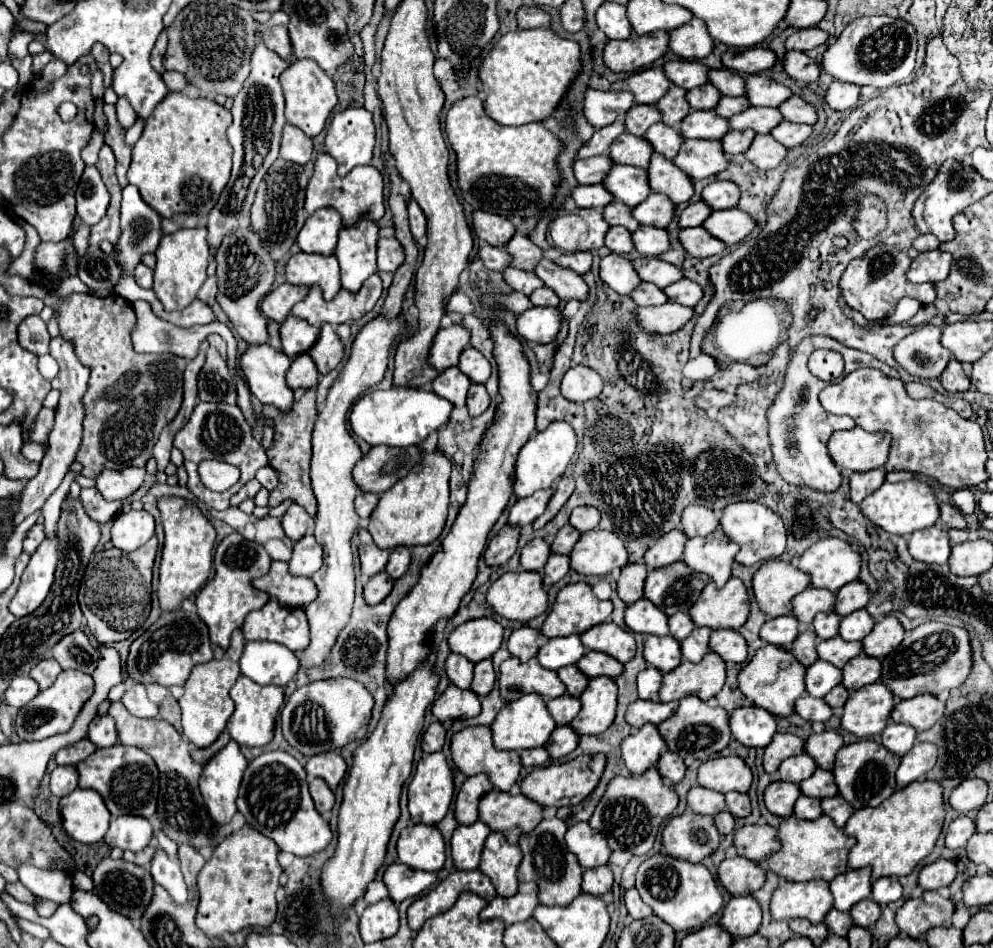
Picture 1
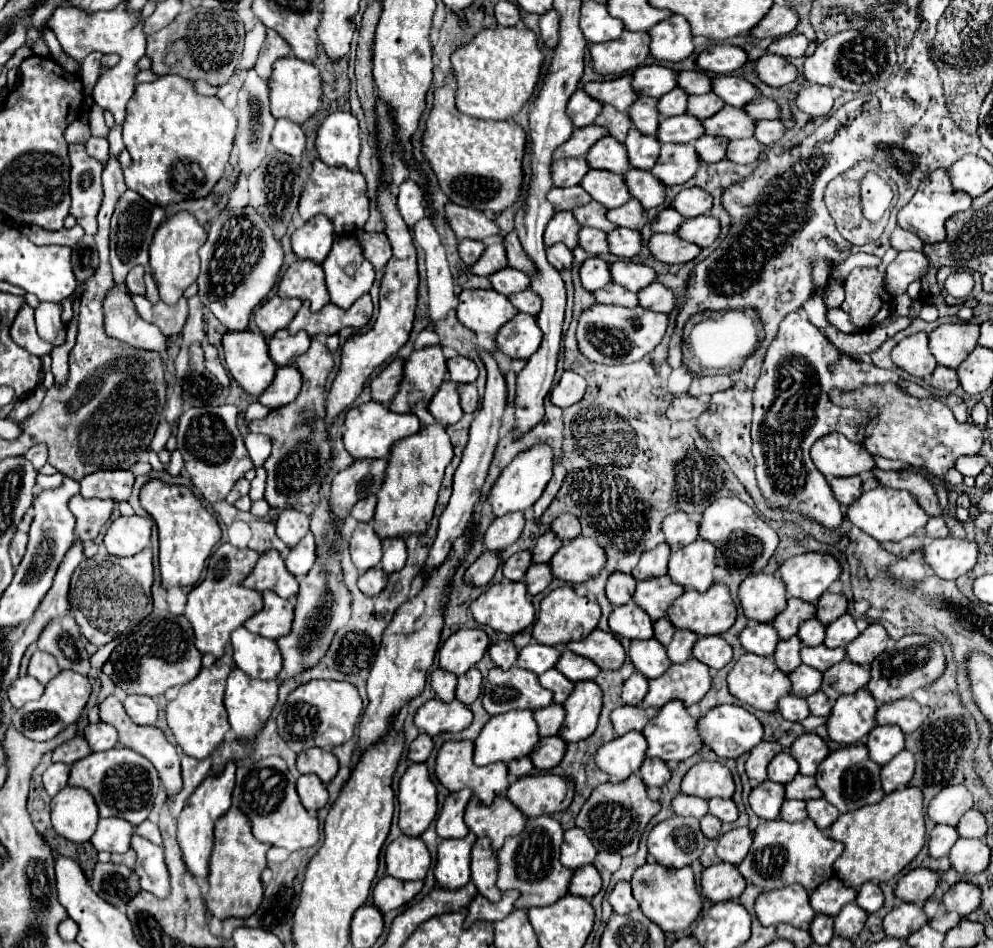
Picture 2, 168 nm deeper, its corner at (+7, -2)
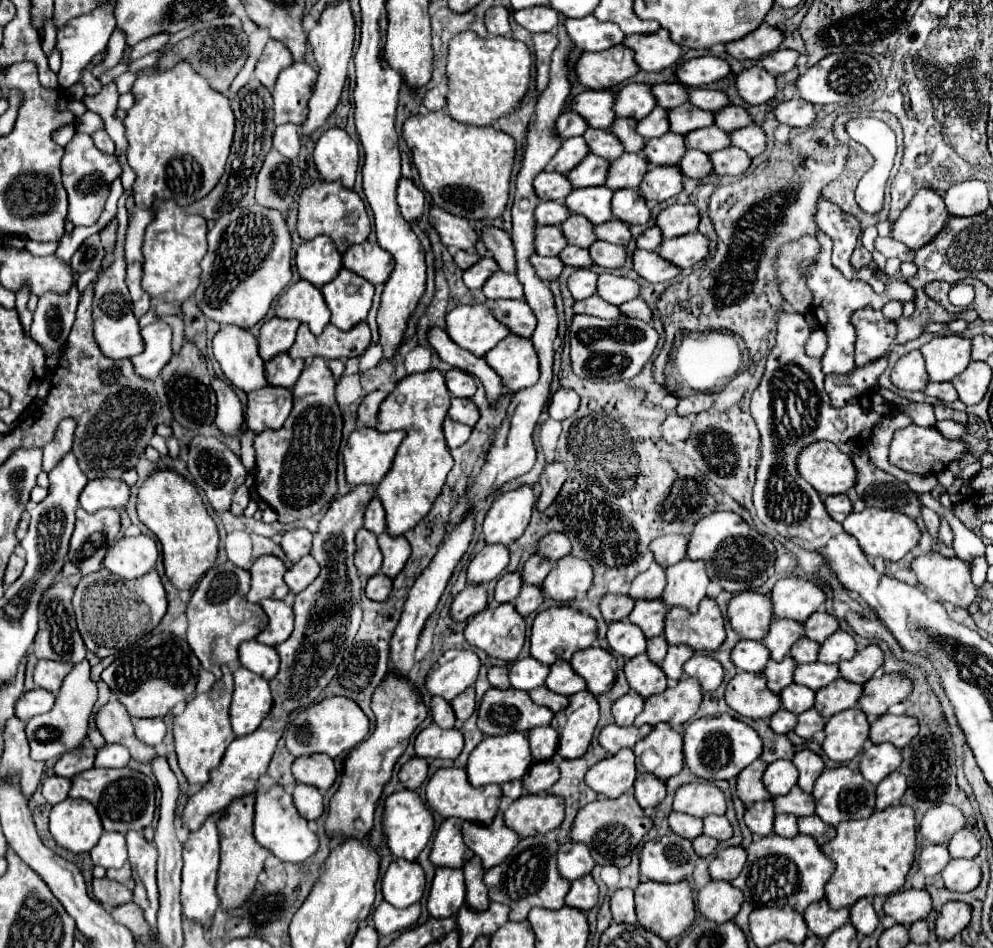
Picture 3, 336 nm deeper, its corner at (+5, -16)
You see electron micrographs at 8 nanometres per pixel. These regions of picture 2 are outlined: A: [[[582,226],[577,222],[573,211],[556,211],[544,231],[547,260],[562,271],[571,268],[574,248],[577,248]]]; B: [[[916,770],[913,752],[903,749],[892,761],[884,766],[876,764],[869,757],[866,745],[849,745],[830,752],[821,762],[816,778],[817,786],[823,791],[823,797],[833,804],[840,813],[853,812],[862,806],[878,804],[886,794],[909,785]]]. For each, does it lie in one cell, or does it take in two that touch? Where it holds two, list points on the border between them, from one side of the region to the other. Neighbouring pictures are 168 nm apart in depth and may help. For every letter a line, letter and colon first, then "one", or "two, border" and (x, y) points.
A: two, border (546, 247), (561, 242), (571, 250)
B: two, border (882, 766), (879, 777), (885, 794)

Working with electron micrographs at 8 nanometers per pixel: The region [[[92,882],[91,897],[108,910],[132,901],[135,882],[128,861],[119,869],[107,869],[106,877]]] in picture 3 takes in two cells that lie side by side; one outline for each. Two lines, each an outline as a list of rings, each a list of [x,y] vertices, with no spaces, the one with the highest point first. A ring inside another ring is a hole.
[[[125,861],[119,869],[107,869],[106,877],[119,882],[119,884],[123,884],[130,891],[134,889],[135,882],[134,878],[132,878],[131,865],[129,865],[128,861]]]
[[[107,877],[94,879],[92,882],[91,897],[108,910],[114,906],[132,901],[132,891],[123,884],[119,884],[119,882],[110,880]]]

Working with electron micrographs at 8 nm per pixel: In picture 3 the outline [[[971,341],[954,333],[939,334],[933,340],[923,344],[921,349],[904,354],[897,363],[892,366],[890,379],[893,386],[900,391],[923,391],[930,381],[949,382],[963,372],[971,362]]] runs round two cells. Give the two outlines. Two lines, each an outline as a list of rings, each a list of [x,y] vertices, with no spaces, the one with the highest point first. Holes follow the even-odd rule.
[[[954,333],[939,334],[923,344],[920,352],[929,381],[949,382],[971,362],[971,341]]]
[[[920,349],[904,354],[892,366],[891,383],[900,391],[923,391],[927,383],[930,382],[925,365]]]

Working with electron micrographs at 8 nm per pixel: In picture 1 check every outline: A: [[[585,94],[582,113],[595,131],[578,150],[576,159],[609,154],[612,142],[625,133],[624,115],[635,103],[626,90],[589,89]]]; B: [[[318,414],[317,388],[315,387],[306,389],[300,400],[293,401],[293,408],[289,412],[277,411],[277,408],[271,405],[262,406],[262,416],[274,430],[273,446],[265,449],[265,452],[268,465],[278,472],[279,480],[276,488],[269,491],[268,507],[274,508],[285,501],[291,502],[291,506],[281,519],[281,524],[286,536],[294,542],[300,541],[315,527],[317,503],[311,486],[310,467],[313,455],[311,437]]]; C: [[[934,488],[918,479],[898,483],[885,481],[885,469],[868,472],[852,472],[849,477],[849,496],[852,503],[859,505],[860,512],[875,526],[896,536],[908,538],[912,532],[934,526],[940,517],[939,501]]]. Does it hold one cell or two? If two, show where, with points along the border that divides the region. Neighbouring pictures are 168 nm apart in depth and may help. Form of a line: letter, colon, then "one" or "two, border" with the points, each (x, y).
A: two, border (623, 117), (619, 116), (612, 123), (595, 129)
B: two, border (291, 503), (297, 503), (314, 517)
C: two, border (885, 481), (871, 493), (858, 504)

